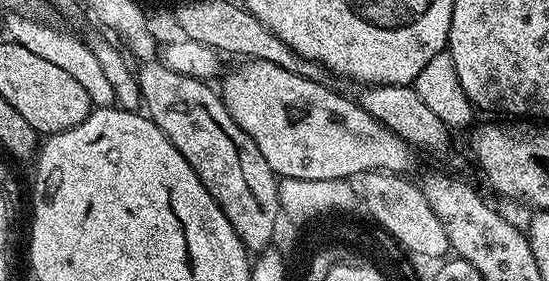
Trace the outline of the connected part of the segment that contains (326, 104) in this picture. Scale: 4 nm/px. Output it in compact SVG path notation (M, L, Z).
M247 59L239 64L242 64L239 68L232 69L230 73L227 71L221 77L220 95L228 114L232 114L240 130L244 130L248 138L260 146L260 154L264 154L264 162L268 162L275 176L288 179L350 180L364 172L409 173L411 146L380 121L374 120L373 115L362 109L354 98L341 96L326 84L310 81L272 62Z

